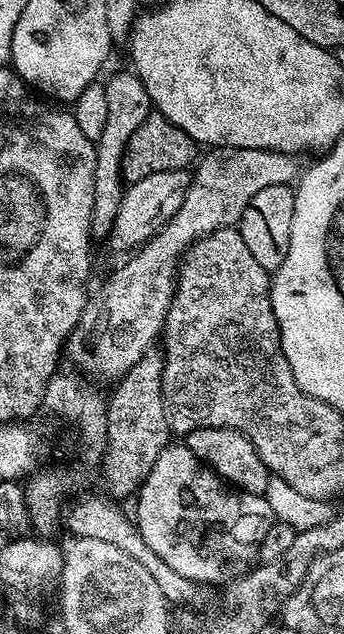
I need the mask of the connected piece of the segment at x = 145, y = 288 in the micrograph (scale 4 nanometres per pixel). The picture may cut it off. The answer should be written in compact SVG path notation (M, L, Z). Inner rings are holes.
M233 147L211 149L206 153L208 155L204 159L202 156L194 168L193 182L185 195L185 201L181 203L181 209L177 209L171 220L158 228L155 234L128 258L132 258L128 263L120 265L115 273L115 280L96 299L95 296L88 298L79 324L71 330L71 337L65 344L68 352L71 350L81 362L88 363L97 374L104 375L105 378L111 379L110 381L122 379L125 373L129 373L129 369L133 369L133 365L137 365L137 361L141 361L144 355L154 348L151 347L154 343L156 346L171 299L175 296L177 272L185 252L205 236L223 227L235 227L242 219L249 201L257 193L261 193L261 189L269 185L290 184L296 178L295 163L291 160L294 158L285 151Z

